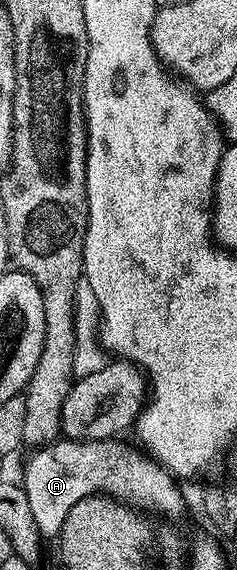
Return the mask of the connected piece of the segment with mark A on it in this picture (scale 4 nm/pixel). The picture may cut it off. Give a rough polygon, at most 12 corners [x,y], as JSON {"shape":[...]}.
{"shape":[[121,439],[32,450],[19,484],[42,538],[84,497],[177,519],[181,489]]}

